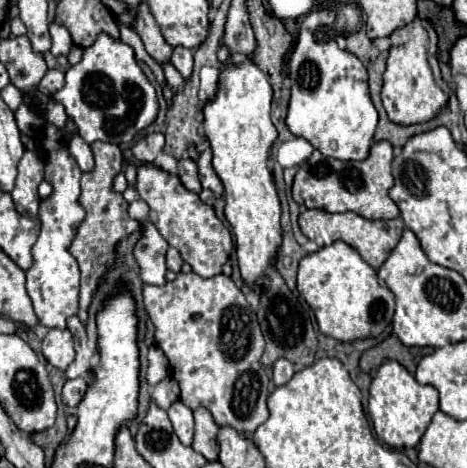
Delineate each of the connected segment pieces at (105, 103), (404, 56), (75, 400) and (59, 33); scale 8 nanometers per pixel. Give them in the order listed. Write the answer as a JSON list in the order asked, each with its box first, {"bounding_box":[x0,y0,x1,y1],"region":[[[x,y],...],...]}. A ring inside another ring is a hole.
[{"bounding_box":[52,31,158,145],"region":[[[104,31],[96,37],[94,45],[84,49],[80,63],[66,71],[66,85],[52,95],[52,101],[64,105],[66,115],[76,123],[78,135],[86,143],[94,143],[96,139],[118,145],[128,143],[158,113],[156,91],[142,73],[134,49]]]},{"bounding_box":[382,19,450,123],"region":[[[414,19],[390,35],[390,55],[386,59],[382,103],[394,123],[424,123],[446,105],[450,90],[441,76],[440,62],[436,58],[437,43],[438,37],[431,23],[421,19]]]},{"bounding_box":[62,377,88,409],"region":[[[84,377],[66,381],[66,385],[64,385],[64,389],[62,389],[62,399],[64,399],[64,403],[66,403],[70,409],[74,409],[74,407],[82,401],[86,389],[88,389],[88,381],[86,381]]]},{"bounding_box":[50,23,72,57],"region":[[[52,23],[50,25],[50,37],[52,37],[52,55],[58,57],[58,55],[68,55],[70,53],[70,47],[72,47],[72,37],[70,33],[58,25],[58,23]]]}]

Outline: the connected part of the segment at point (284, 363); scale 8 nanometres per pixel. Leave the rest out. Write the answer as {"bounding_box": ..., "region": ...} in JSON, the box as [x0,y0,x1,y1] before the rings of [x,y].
{"bounding_box":[272,359,294,387],"region":[[[278,359],[272,369],[274,369],[272,381],[274,381],[276,387],[288,383],[288,379],[292,379],[292,375],[294,375],[294,365],[288,359]]]}

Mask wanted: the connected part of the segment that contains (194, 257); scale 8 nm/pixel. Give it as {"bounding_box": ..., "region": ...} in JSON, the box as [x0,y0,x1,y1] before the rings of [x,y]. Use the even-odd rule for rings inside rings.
{"bounding_box":[136,163,232,277],"region":[[[154,163],[140,165],[136,181],[140,199],[150,205],[150,221],[158,227],[162,237],[180,251],[182,259],[192,265],[192,271],[200,277],[212,277],[222,273],[222,265],[230,257],[232,235],[216,217],[214,209],[206,205],[194,191],[188,191],[178,175],[172,175]]]}

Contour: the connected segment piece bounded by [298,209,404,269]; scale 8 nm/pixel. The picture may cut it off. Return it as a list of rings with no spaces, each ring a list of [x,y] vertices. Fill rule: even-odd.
[[[306,209],[300,213],[300,229],[302,233],[318,243],[318,247],[324,247],[324,245],[330,245],[334,241],[346,241],[350,247],[354,247],[362,259],[366,263],[370,263],[374,269],[378,269],[390,255],[390,251],[396,247],[398,239],[400,239],[400,233],[404,229],[404,221],[398,217],[398,219],[392,219],[392,221],[370,221],[370,219],[364,219],[356,213],[328,213],[324,209]]]

